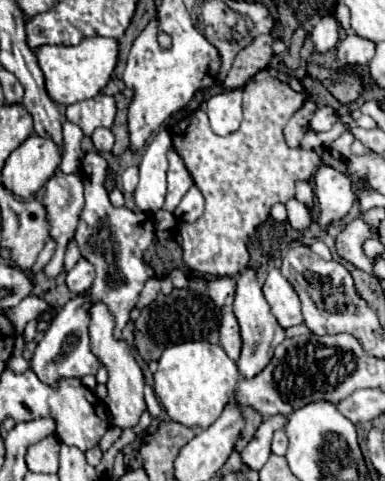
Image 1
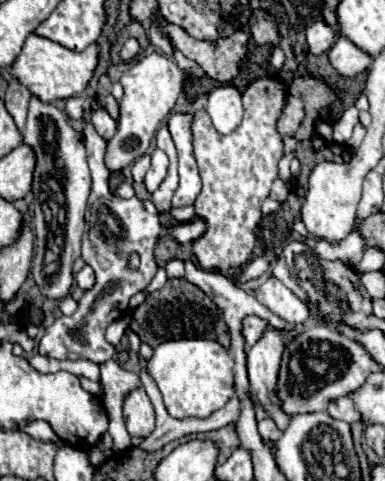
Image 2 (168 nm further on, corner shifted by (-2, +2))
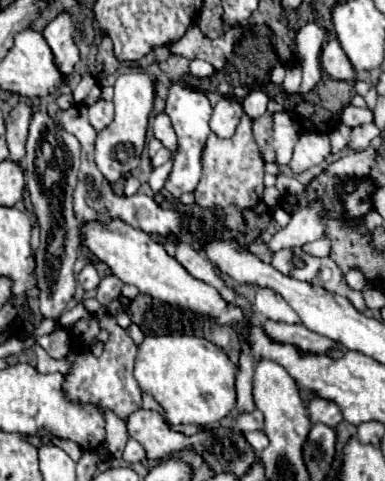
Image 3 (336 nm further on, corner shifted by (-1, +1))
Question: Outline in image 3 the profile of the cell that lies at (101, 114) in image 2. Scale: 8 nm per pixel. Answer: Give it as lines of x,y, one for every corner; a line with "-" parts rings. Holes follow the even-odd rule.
98,101
90,107
90,125
96,129
96,131
102,131
106,129
114,119
114,107
112,107
112,101

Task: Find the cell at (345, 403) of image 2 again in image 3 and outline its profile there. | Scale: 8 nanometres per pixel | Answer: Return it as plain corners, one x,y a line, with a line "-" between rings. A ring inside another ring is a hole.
312,399
308,403
308,413
310,413
310,421
314,423
324,423
330,427
336,427
344,417
342,411
338,409
338,405
334,405
334,401
322,401
322,399

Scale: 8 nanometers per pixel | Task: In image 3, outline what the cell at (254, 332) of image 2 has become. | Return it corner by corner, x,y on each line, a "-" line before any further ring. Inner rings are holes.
266,319
260,325
262,325
262,329
266,329
266,335
270,337
270,341
278,341
280,345
294,345
298,349
314,351
314,353
324,353
330,347
336,347
334,341
330,341
328,337
322,337
318,333
312,333
302,323
286,325
286,323

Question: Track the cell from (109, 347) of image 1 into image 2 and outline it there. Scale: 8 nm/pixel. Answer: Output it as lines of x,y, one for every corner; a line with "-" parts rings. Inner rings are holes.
143,388
131,390
123,402
123,418
131,436
147,438
155,430
155,412

